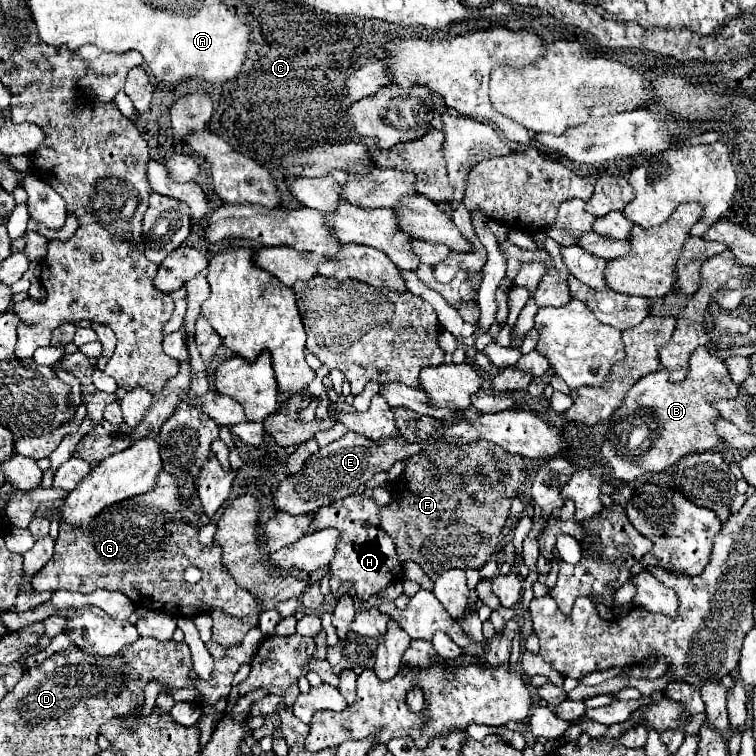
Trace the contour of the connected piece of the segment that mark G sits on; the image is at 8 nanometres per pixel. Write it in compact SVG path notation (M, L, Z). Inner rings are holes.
M162 471L158 475L158 485L152 491L110 505L88 525L76 527L62 521L54 557L32 577L32 587L36 591L120 591L138 607L176 617L198 617L202 613L224 611L230 617L242 619L260 613L262 601L256 595L246 593L246 589L240 589L224 569L220 545L202 545L198 541L202 515L204 509L196 487L192 485L192 477L188 477L184 489L180 489L180 481L176 481L172 473ZM188 489L192 489L192 509L184 513L184 521L172 521L176 509L180 509L180 497L184 497ZM190 565L202 571L202 579L194 585L184 581L184 571Z

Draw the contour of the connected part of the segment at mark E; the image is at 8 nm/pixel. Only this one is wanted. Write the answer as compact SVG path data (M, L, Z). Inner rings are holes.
M348 431L342 439L322 447L318 453L314 453L304 467L290 475L286 481L280 483L280 487L274 493L274 507L292 515L298 513L314 513L316 509L330 505L336 499L344 499L356 489L374 477L374 473L388 471L396 461L410 457L418 451L418 445L410 449L410 443L404 443L404 437L398 439L384 439L380 445L372 443L370 439Z

